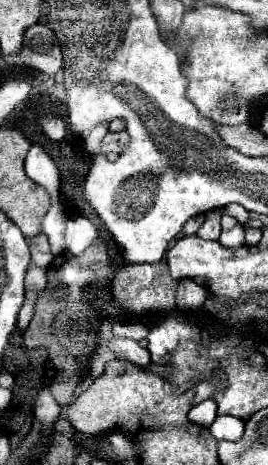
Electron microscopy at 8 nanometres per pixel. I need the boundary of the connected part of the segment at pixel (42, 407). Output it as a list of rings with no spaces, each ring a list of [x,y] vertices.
[[[42,389],[40,395],[38,395],[38,399],[36,399],[36,405],[34,405],[34,415],[36,415],[36,419],[38,419],[40,423],[44,423],[48,429],[52,429],[54,423],[56,423],[56,419],[60,417],[60,413],[62,413],[62,409],[60,409],[60,405],[52,399],[50,391],[48,391],[48,389]]]

